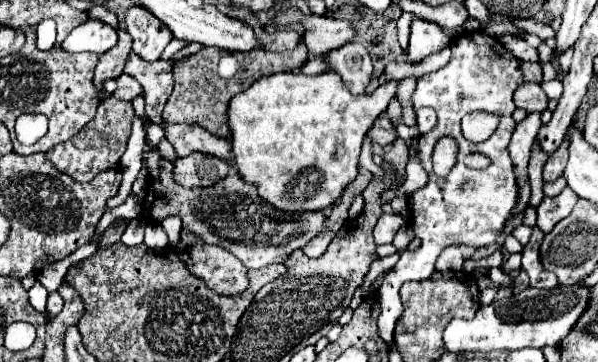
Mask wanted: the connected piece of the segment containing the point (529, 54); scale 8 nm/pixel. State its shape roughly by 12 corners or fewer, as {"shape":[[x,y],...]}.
{"shape":[[502,35],[498,41],[522,61],[538,61],[538,51],[524,39]]}

